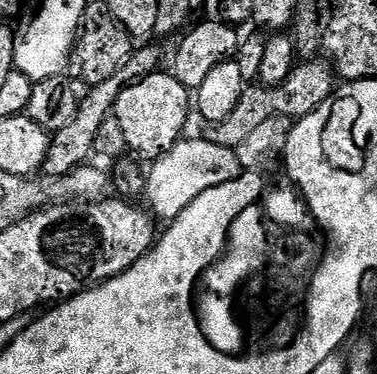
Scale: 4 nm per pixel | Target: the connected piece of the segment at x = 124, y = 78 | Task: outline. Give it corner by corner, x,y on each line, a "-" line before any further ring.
147,45
136,48
131,54
129,63
125,63
125,67
121,67
121,71
117,71
117,75
113,75
113,79
105,79
105,83
97,83
90,86
80,96
79,106
77,107
77,115
73,119
73,123
61,127
61,131
57,131
51,137
51,146
41,170
44,177
64,177
79,168
80,165
88,164
89,158
95,153
95,144
97,143
97,133
101,131
101,125
105,123
105,119
112,116
117,99
121,95
121,91
127,86
132,85
134,81
138,81
140,77
147,77
150,73
160,72
163,61
163,53
155,45

